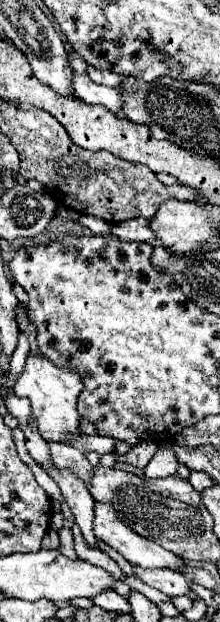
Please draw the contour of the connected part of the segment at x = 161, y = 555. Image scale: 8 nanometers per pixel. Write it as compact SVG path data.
M96 502L94 508L94 532L96 538L106 542L110 548L120 552L130 564L140 568L174 568L174 570L188 570L186 562L176 554L164 550L160 544L150 542L148 538L138 536L130 528L126 528L114 514L110 504Z

